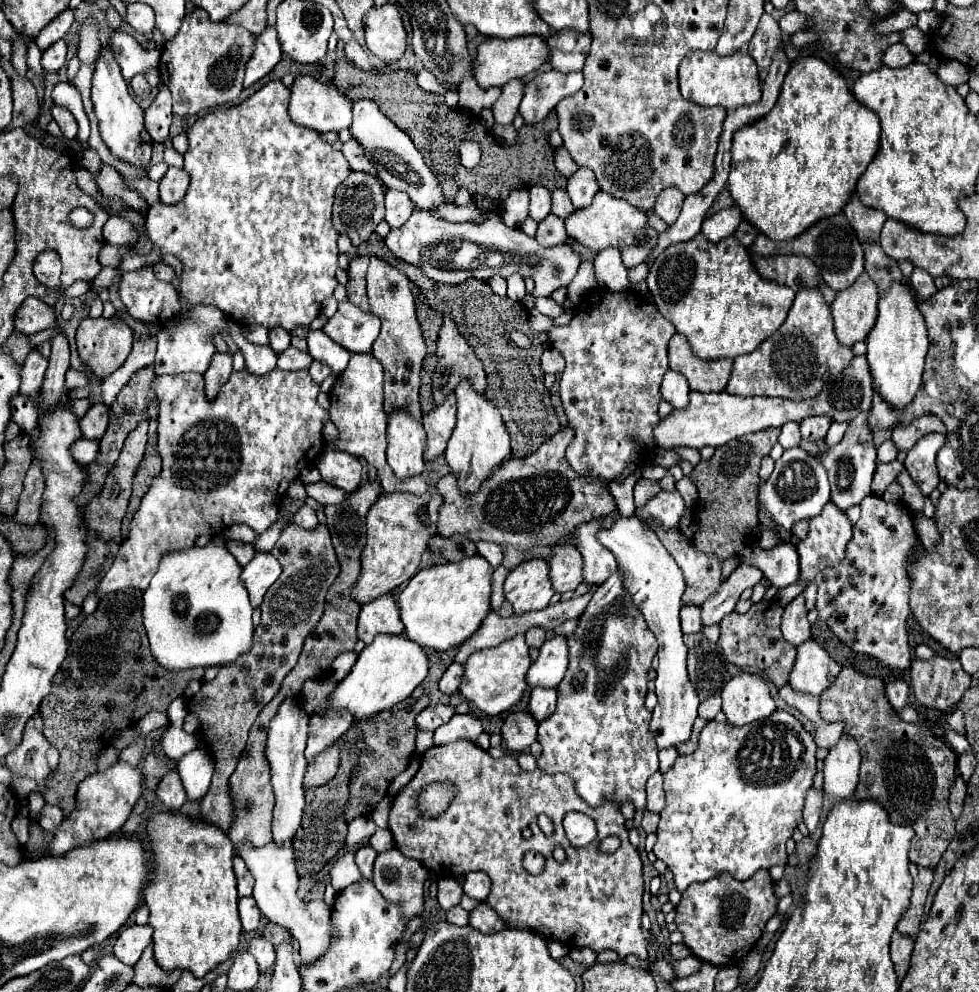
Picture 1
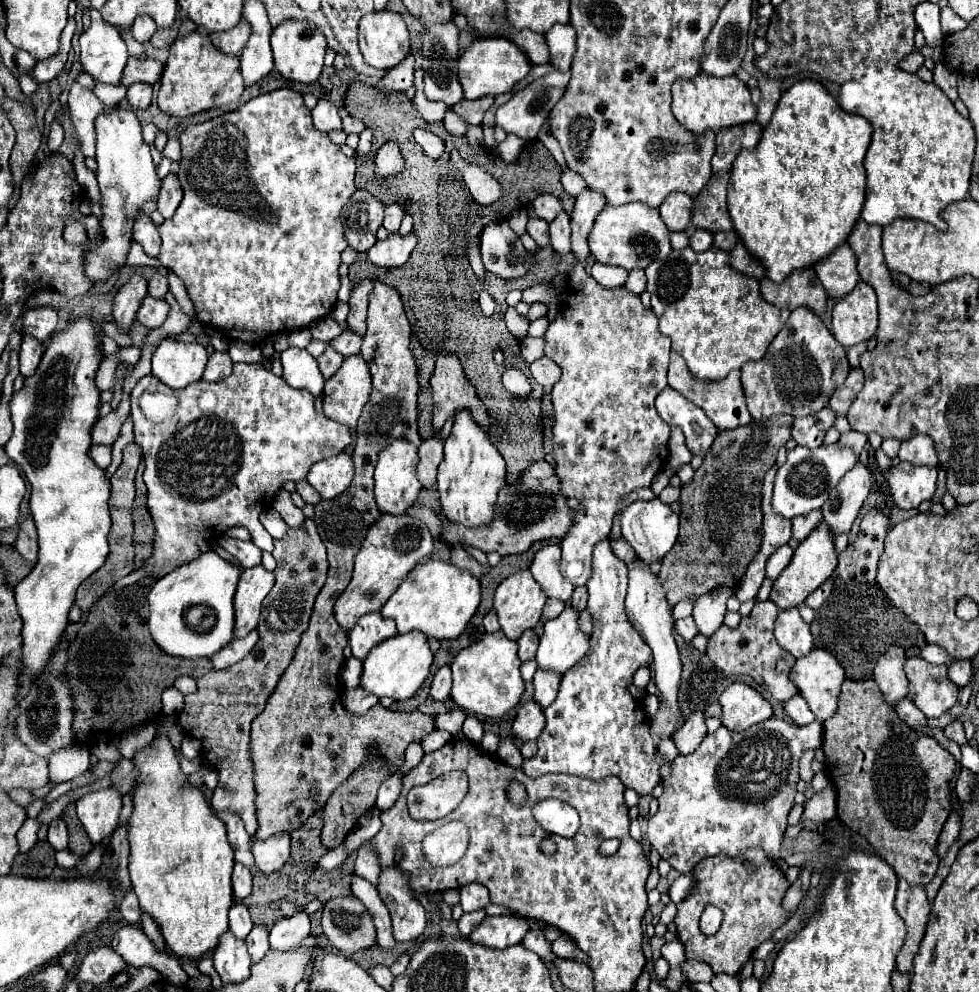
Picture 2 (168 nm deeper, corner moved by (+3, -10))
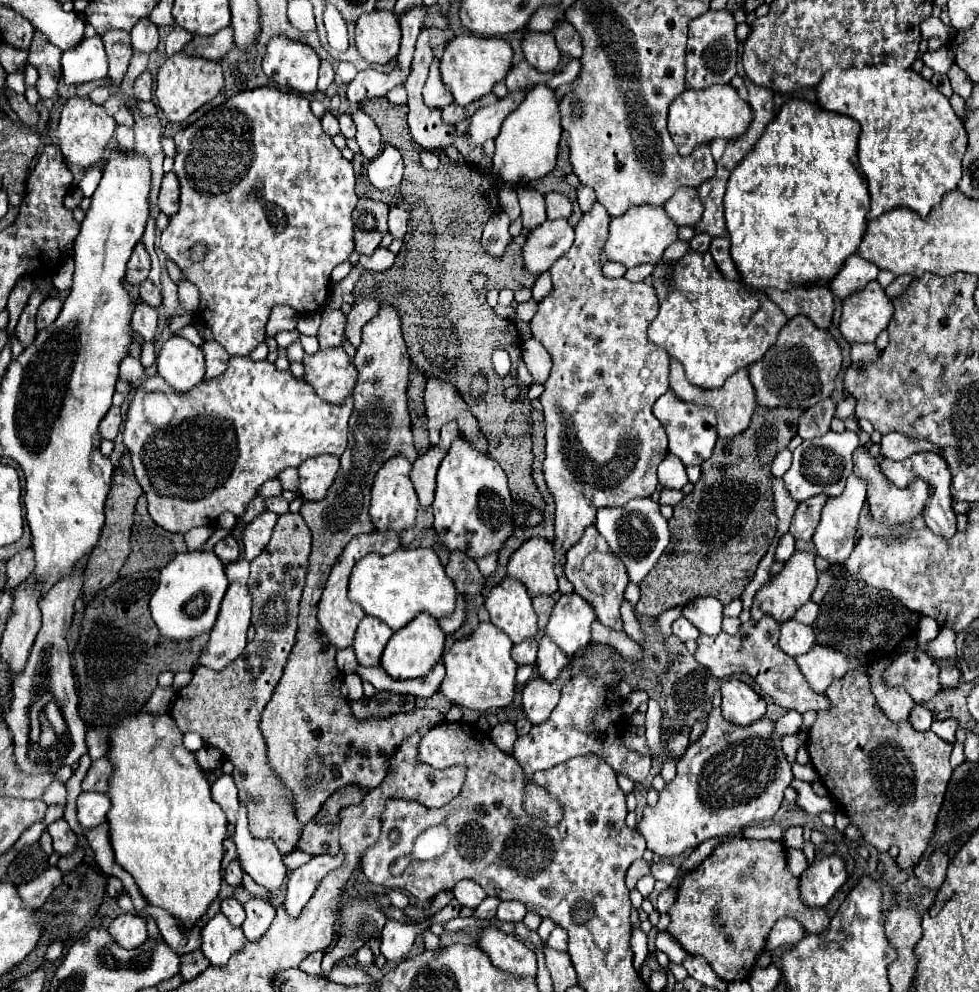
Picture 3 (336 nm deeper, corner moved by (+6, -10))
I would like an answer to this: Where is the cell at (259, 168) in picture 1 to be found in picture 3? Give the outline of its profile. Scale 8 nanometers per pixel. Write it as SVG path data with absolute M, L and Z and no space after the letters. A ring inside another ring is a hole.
M274 85L248 89L248 91L234 95L232 99L224 101L222 105L210 109L206 115L202 115L190 127L178 131L174 135L174 141L176 141L176 149L178 149L176 157L174 157L174 173L180 181L180 209L176 215L170 217L168 227L160 235L160 249L180 267L182 273L186 273L186 279L198 287L198 291L200 291L198 317L202 319L202 323L206 327L212 329L214 339L230 355L248 355L250 351L256 349L258 343L264 341L264 327L270 317L270 311L276 305L288 305L294 311L298 311L300 315L312 315L312 313L318 313L324 309L324 305L328 301L328 291L330 291L328 285L330 285L332 269L336 265L344 263L350 257L350 253L354 251L354 235L352 235L354 225L350 221L350 215L352 215L352 209L354 209L354 203L358 201L358 197L354 193L352 163L348 159L344 159L340 149L332 143L332 139L326 133L322 133L320 119L310 111L310 101L306 97L302 97L300 93L280 91ZM198 241L208 245L206 259L184 267L184 253L188 253L188 249Z

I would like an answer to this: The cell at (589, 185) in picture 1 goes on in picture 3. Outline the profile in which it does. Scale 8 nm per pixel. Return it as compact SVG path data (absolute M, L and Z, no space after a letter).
M594 203L590 207L588 213L582 215L580 223L576 225L576 241L570 247L570 251L566 255L562 255L552 267L550 267L550 275L552 275L552 283L554 289L552 293L542 299L538 303L538 313L532 317L532 337L536 341L540 341L546 351L552 357L552 373L548 377L548 381L544 383L544 393L540 395L540 403L544 407L544 421L546 421L546 459L544 459L544 477L546 477L546 485L550 489L550 493L554 495L554 503L556 503L556 539L554 539L554 553L556 553L556 565L554 565L554 575L562 577L564 575L564 561L568 551L578 543L578 539L584 535L584 529L588 525L594 525L596 521L596 513L602 507L618 507L618 505L626 505L630 499L634 497L650 497L656 491L658 479L656 479L656 467L660 465L660 461L668 455L668 441L666 441L666 433L662 429L662 425L658 425L658 419L652 415L652 405L658 401L660 395L664 395L668 391L668 363L670 363L670 355L666 353L664 347L654 345L648 341L646 337L646 329L648 325L656 319L658 315L658 299L656 293L650 285L646 283L630 283L626 279L606 279L602 275L602 263L600 263L600 253L602 247L606 243L608 237L608 223L610 223L610 215L608 211L604 211L604 207L600 203Z

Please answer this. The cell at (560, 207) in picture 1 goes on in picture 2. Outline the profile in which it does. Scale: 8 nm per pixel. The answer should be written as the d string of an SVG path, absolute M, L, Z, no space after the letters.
M565 211L557 215L555 221L551 221L549 233L551 233L551 247L555 253L565 255L571 251L571 219Z

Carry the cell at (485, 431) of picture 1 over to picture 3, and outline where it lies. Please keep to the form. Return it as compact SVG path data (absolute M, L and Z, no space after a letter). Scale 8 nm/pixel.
M458 435L452 441L448 455L440 463L432 507L434 507L434 527L442 533L444 545L450 551L460 549L476 559L476 557L486 555L486 553L496 553L502 547L502 543L512 535L514 501L512 501L508 485L506 485L506 475L504 475L502 467L488 453L476 451L472 447L472 443L468 439L464 439L462 435Z

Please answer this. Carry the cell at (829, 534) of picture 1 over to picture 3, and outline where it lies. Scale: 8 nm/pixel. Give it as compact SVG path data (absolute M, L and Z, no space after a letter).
M796 549L794 555L784 563L782 571L776 573L754 597L754 603L752 603L752 619L758 619L762 615L772 615L774 619L778 621L788 621L792 619L792 615L796 613L798 607L802 607L806 601L810 601L810 595L816 587L816 581L818 581L818 571L816 571L816 563L814 563L816 555L814 551L800 551Z

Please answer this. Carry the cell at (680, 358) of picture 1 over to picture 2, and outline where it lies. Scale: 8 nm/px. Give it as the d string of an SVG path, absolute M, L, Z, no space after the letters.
M671 353L671 365L669 365L669 387L673 387L675 391L679 391L683 397L687 397L689 401L693 401L695 405L703 407L705 413L711 417L711 421L719 427L719 429L735 429L741 425L747 425L751 421L751 415L747 411L747 403L745 403L745 395L743 395L743 387L741 387L741 369L729 373L725 379L721 381L701 381L697 377L693 377L683 361L681 355Z

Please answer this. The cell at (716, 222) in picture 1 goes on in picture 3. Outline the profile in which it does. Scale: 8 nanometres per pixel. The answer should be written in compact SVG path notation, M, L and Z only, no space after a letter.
M674 241L668 249L666 249L666 253L664 253L664 261L676 261L676 259L680 259L684 253L688 251L688 241Z

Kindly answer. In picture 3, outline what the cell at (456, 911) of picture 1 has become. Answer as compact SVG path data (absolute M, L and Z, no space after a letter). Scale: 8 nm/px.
M486 897L476 909L474 909L474 919L478 919L478 921L488 921L488 919L494 919L494 915L496 915L496 907L498 907L498 903L500 903L500 899L492 899L492 897Z

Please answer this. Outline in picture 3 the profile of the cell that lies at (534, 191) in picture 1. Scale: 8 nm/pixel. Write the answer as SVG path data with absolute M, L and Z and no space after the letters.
M548 193L546 195L546 213L548 213L548 219L570 217L572 205L562 193Z

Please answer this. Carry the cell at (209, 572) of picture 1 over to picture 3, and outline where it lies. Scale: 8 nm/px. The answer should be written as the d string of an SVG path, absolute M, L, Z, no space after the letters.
M188 551L176 555L162 571L160 583L150 599L150 613L162 637L170 641L190 641L202 633L210 633L220 613L220 603L228 591L224 563L214 553Z

